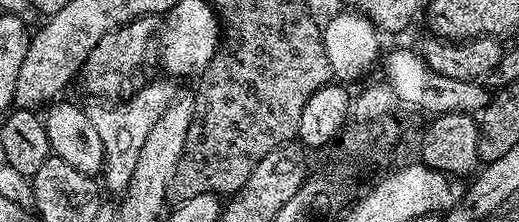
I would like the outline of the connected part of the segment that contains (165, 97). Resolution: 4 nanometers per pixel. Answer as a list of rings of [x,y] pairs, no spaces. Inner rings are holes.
[[[163,79],[164,81],[152,81],[149,83],[149,85],[144,85],[141,87],[140,90],[137,91],[136,94],[133,95],[132,98],[129,99],[129,101],[121,100],[119,103],[121,105],[116,105],[113,107],[113,109],[100,109],[97,111],[97,113],[93,112],[91,114],[92,122],[94,123],[94,127],[98,131],[98,139],[102,139],[102,147],[104,148],[104,168],[102,170],[102,181],[104,177],[103,184],[107,186],[109,185],[112,189],[117,189],[117,191],[123,191],[127,189],[128,184],[130,183],[130,179],[132,178],[132,168],[134,167],[134,163],[138,163],[138,151],[142,151],[142,143],[146,143],[146,135],[150,135],[150,129],[154,127],[154,123],[158,123],[158,119],[162,119],[162,113],[166,111],[166,107],[170,107],[170,103],[172,101],[175,101],[178,96],[178,90],[175,89],[173,82],[168,79]]]

